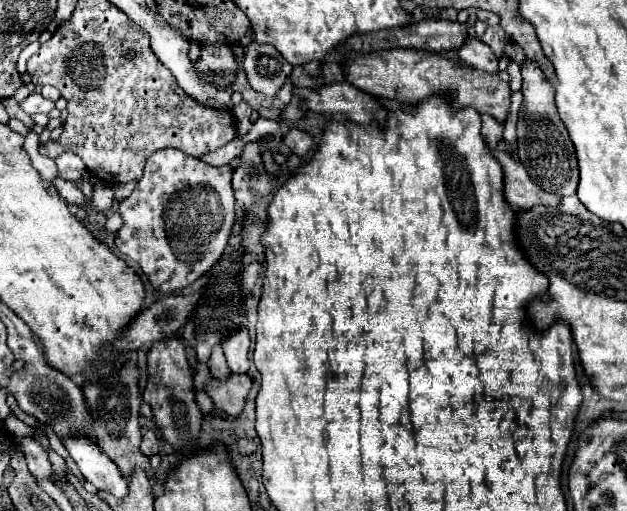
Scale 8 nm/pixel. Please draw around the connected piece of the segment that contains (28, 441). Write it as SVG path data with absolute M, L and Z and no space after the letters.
M18 438L16 444L26 454L26 462L28 462L30 472L36 478L48 478L50 480L52 478L52 464L48 460L48 452L32 438Z

